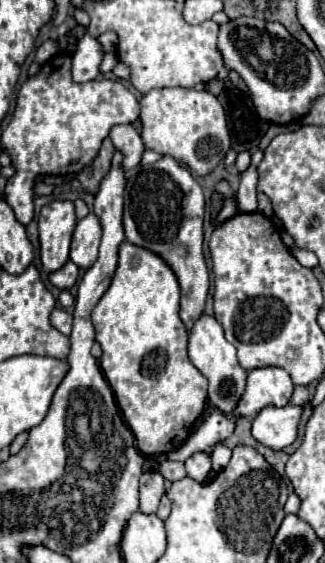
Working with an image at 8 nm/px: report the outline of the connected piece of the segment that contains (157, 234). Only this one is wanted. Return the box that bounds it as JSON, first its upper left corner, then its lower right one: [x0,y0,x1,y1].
[124,157,210,331]

